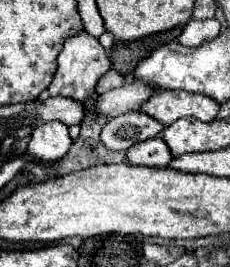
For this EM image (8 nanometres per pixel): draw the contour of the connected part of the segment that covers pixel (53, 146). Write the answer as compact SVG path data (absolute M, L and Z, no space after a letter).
M52 120L48 124L38 126L28 142L28 156L36 156L36 160L52 162L60 160L72 144L68 134L68 126L60 124L60 120Z

